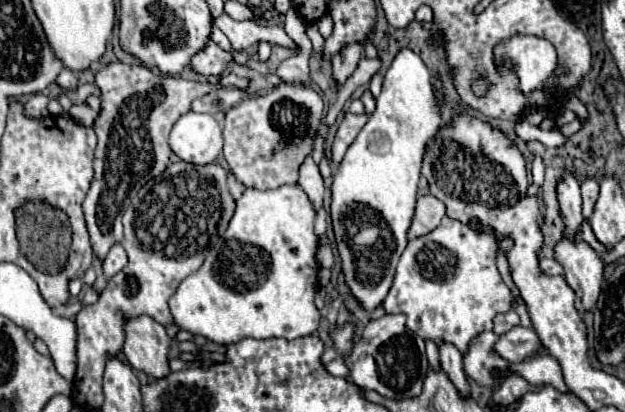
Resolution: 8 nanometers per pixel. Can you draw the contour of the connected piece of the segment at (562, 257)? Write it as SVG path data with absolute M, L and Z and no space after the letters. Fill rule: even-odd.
M562 235L556 243L554 259L562 265L564 279L576 293L576 309L580 313L592 309L600 295L604 261L586 241L578 241L570 235Z

